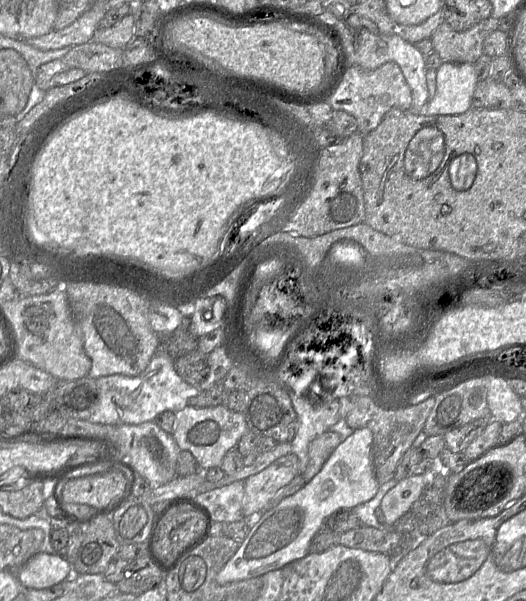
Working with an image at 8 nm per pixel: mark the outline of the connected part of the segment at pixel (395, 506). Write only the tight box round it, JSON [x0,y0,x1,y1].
[380,475,429,525]

